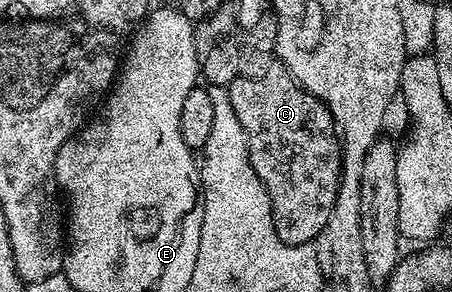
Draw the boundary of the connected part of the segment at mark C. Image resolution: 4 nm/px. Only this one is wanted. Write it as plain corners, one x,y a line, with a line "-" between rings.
273,66
259,77
236,80
228,85
227,91
235,118
239,118
249,139
251,166
255,166
255,174
259,174
271,198
279,238
285,244
313,244
316,236
318,239
325,231
341,185
341,142
333,115
322,100
305,91
283,66

